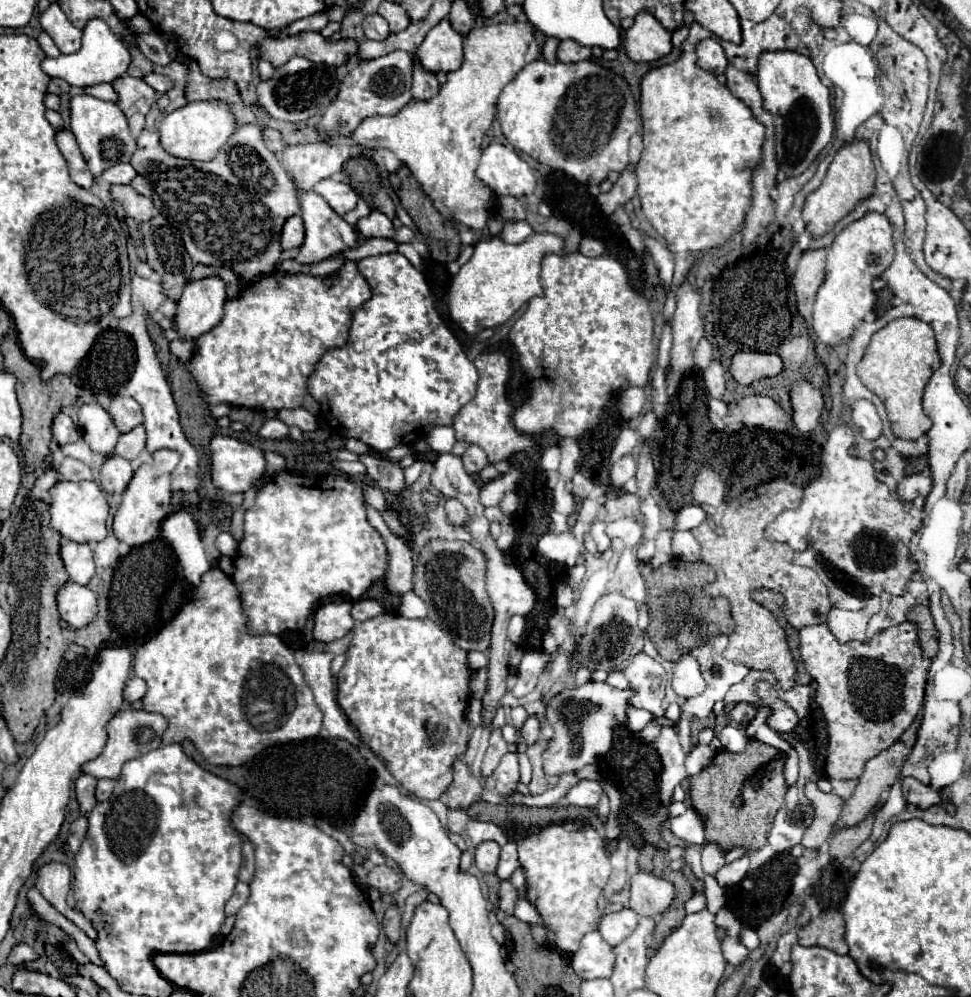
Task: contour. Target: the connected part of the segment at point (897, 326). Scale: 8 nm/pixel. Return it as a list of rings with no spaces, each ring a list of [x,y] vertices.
[[[915,317],[895,319],[871,337],[865,357],[857,365],[857,375],[863,385],[885,403],[891,429],[897,437],[915,441],[929,431],[931,419],[921,407],[921,397],[929,377],[939,365],[935,333],[927,323]]]

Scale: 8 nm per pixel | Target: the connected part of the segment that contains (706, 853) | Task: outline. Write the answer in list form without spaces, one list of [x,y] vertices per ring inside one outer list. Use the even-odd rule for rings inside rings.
[[[707,843],[703,845],[703,871],[707,875],[717,875],[717,871],[721,867],[725,867],[725,853],[715,845],[715,843]]]

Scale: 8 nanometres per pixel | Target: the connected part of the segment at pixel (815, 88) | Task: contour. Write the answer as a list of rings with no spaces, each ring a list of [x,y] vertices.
[[[765,51],[765,53],[761,53],[759,69],[757,69],[757,83],[759,83],[759,91],[763,95],[763,107],[775,119],[775,151],[777,151],[779,173],[781,173],[781,177],[799,175],[815,161],[815,157],[823,151],[823,147],[833,137],[833,111],[831,111],[829,89],[821,83],[811,59],[797,51]]]

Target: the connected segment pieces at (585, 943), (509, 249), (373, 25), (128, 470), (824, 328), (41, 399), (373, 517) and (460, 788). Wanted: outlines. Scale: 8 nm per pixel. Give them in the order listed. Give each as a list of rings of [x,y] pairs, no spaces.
[[[591,931],[583,937],[579,951],[571,957],[571,965],[581,979],[609,977],[615,967],[615,953],[599,931]]]
[[[533,233],[523,243],[511,245],[499,237],[475,243],[471,259],[457,271],[449,289],[449,313],[451,319],[469,335],[477,335],[481,329],[503,325],[533,297],[543,295],[539,283],[541,263],[547,255],[565,257],[565,239],[551,233]]]
[[[377,13],[365,17],[363,31],[365,31],[365,37],[373,39],[373,41],[381,41],[381,39],[387,39],[391,35],[387,21],[381,15],[377,15]]]
[[[109,455],[109,459],[103,459],[101,465],[101,487],[111,493],[111,495],[119,495],[125,491],[127,483],[133,477],[133,465],[129,461],[125,461],[119,455]]]
[[[867,211],[861,219],[849,223],[833,241],[827,253],[827,275],[819,287],[813,309],[813,331],[825,345],[837,345],[853,335],[865,313],[875,307],[873,279],[881,277],[895,259],[891,225],[885,215]]]
[[[9,335],[9,339],[5,339],[5,343],[1,343],[1,355],[3,355],[3,369],[5,371],[13,371],[13,375],[17,375],[17,401],[21,407],[21,415],[23,415],[23,433],[19,439],[19,447],[23,453],[23,465],[27,473],[37,471],[41,465],[49,463],[51,455],[53,455],[53,417],[65,407],[65,405],[73,405],[77,401],[77,391],[79,387],[65,375],[57,375],[51,381],[43,383],[39,379],[39,369],[33,361],[29,361],[15,335]]]
[[[367,505],[367,515],[371,525],[379,531],[379,535],[383,537],[383,543],[387,545],[389,551],[389,569],[387,569],[387,589],[391,593],[407,593],[413,589],[411,577],[413,577],[413,551],[409,547],[409,543],[397,535],[393,535],[387,527],[387,523],[383,521],[383,517],[379,515],[377,509],[373,509],[371,505]]]
[[[457,759],[453,765],[453,783],[449,791],[441,797],[441,801],[449,809],[467,811],[475,801],[479,801],[483,795],[483,783],[469,771],[469,767]]]

